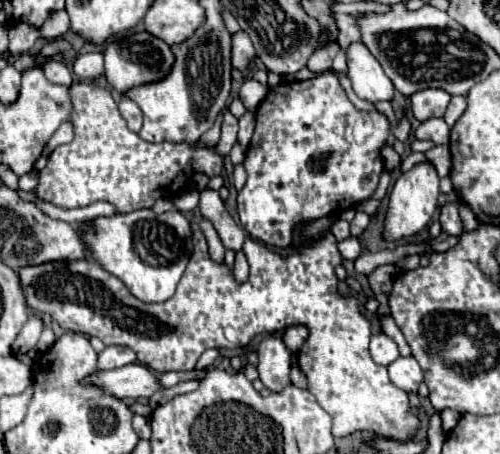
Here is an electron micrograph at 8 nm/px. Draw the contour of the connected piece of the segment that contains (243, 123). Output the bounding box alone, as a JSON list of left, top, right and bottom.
[237,112,255,148]

